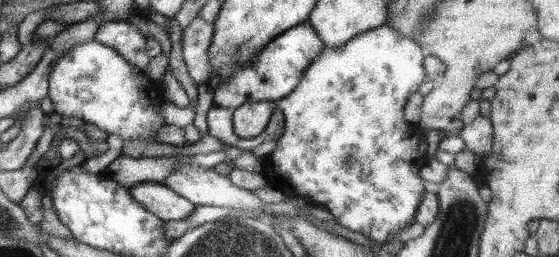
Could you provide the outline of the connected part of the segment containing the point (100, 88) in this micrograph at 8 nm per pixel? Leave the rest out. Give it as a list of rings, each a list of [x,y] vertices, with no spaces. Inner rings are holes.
[[[95,39],[78,42],[58,57],[48,77],[48,97],[53,102],[53,113],[61,118],[77,117],[108,135],[119,135],[124,143],[154,143],[157,130],[164,125],[161,103],[165,95],[159,83],[146,80],[142,70],[132,66],[112,47]]]

